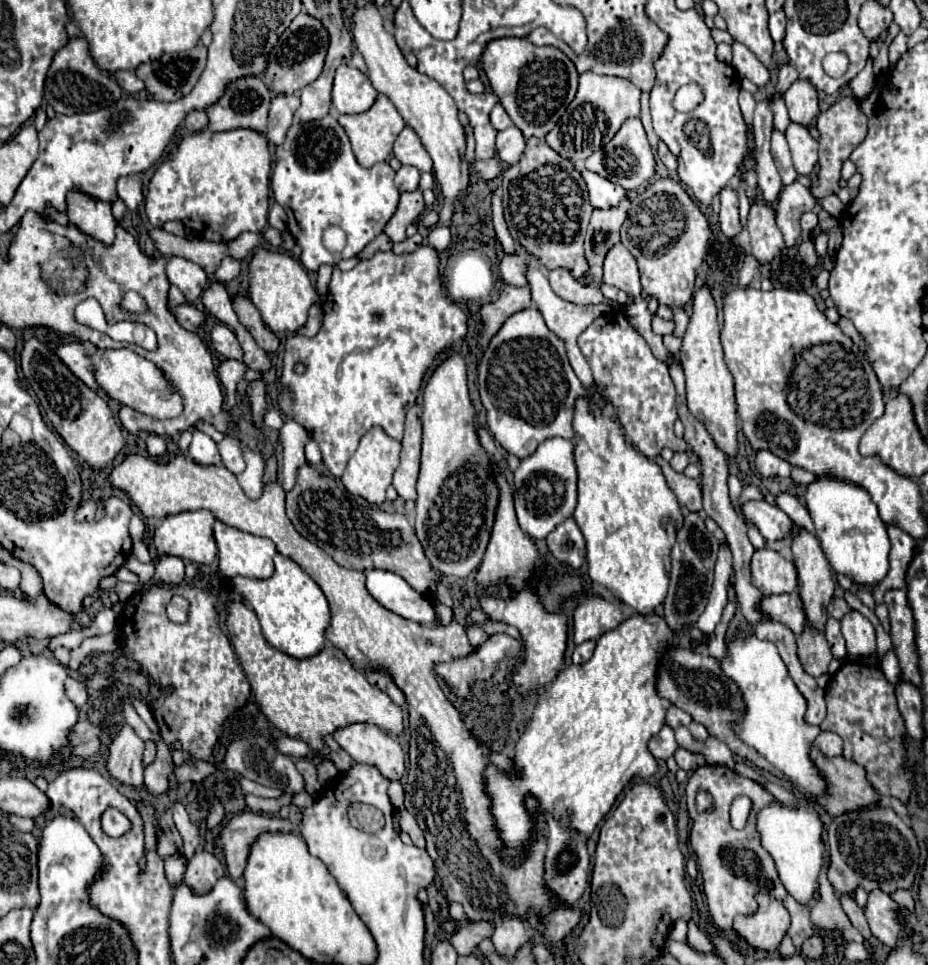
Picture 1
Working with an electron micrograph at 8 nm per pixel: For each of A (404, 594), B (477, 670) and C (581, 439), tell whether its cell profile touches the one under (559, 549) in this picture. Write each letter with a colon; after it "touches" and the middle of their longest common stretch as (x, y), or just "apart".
A: apart
B: apart
C: touches (583, 537)

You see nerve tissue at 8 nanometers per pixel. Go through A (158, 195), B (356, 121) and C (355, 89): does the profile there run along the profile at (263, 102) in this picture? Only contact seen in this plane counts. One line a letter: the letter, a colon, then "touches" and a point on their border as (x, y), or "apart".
A: touches (234, 129)
B: apart
C: apart

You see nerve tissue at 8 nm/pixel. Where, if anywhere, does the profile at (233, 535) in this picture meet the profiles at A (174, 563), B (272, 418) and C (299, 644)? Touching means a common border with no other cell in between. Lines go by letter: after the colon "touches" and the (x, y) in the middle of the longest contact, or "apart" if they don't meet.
A: apart
B: apart
C: touches (258, 578)

